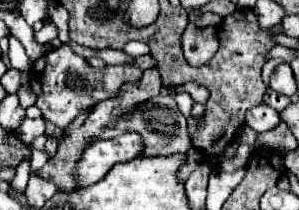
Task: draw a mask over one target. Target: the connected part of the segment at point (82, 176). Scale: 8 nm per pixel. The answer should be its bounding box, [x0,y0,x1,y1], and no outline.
[73,133,141,187]

